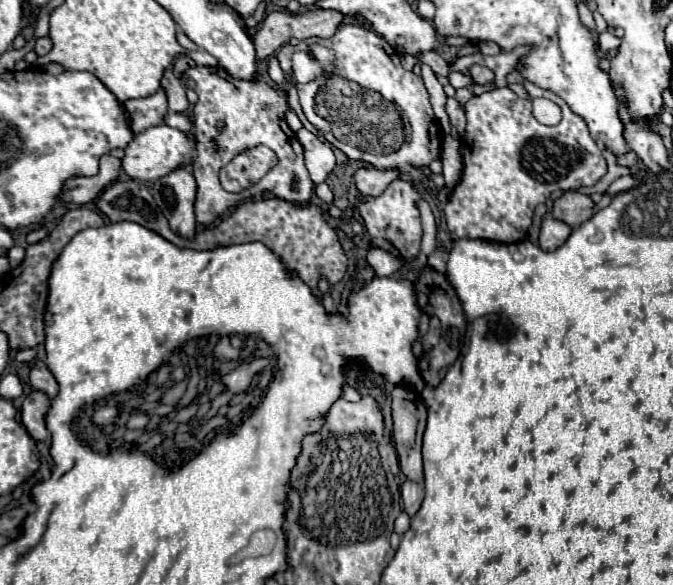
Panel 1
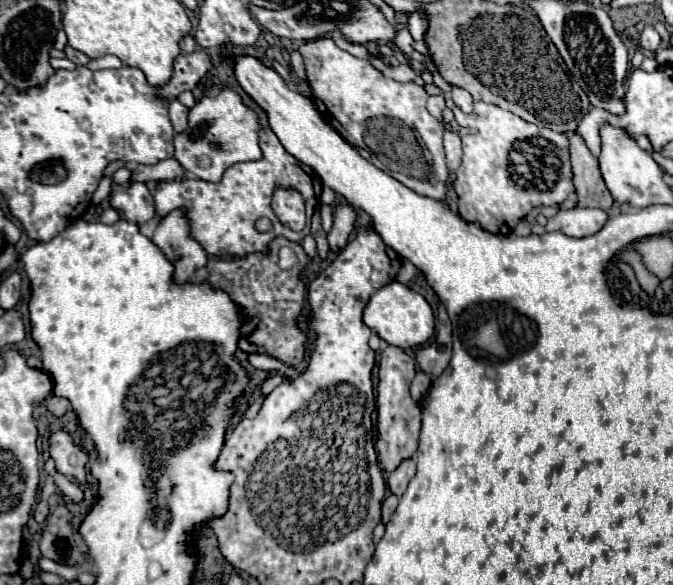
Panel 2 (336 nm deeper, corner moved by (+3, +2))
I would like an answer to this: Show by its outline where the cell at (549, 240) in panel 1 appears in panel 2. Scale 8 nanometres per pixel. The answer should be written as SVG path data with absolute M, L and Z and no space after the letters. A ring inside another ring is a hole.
M572 208L572 210L558 210L546 224L546 232L562 232L566 236L582 238L598 232L602 224L606 224L608 214L598 208Z

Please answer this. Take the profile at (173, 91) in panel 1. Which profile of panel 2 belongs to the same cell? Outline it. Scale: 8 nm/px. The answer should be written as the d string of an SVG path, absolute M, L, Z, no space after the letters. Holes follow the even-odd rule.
M174 98L174 100L170 100L168 110L170 110L170 122L172 122L174 130L184 132L188 126L188 108L180 100Z

